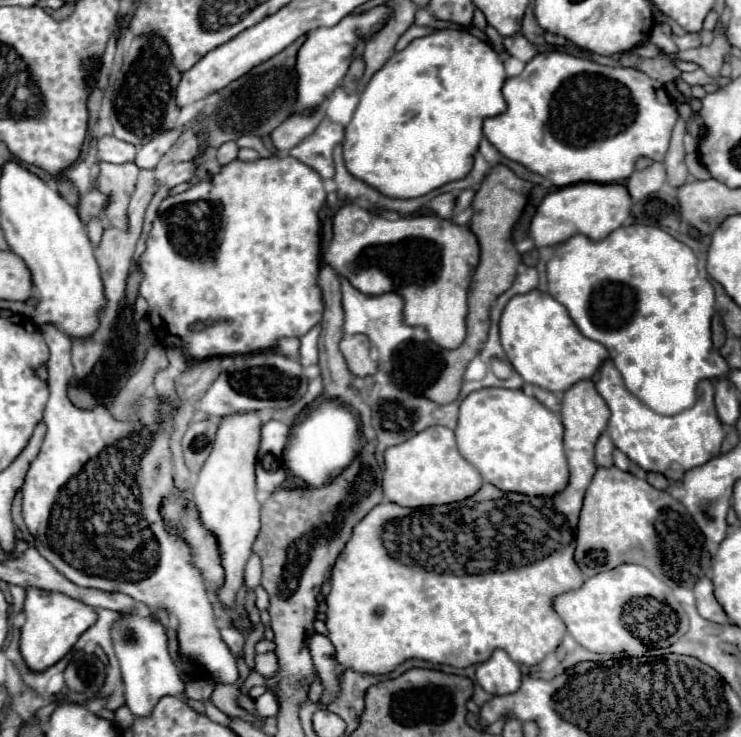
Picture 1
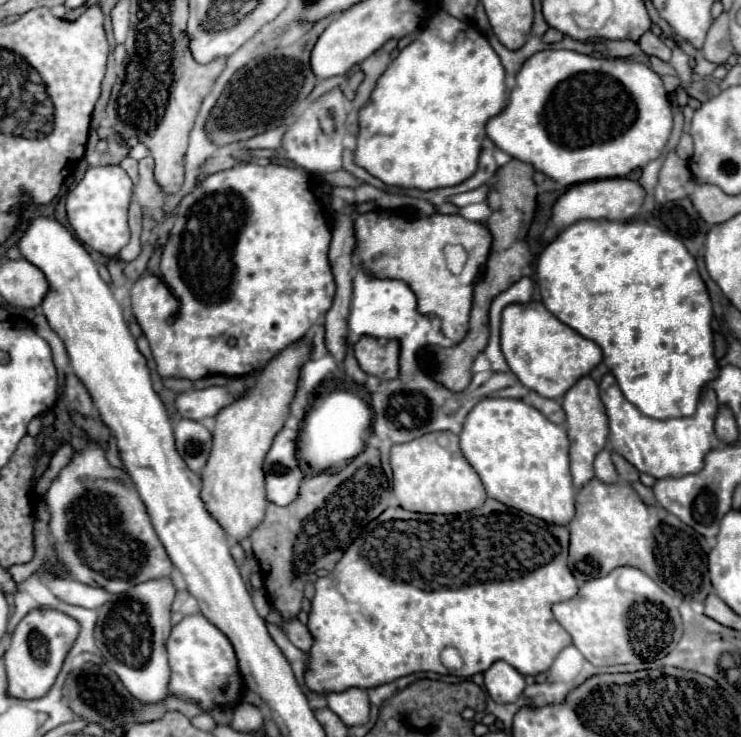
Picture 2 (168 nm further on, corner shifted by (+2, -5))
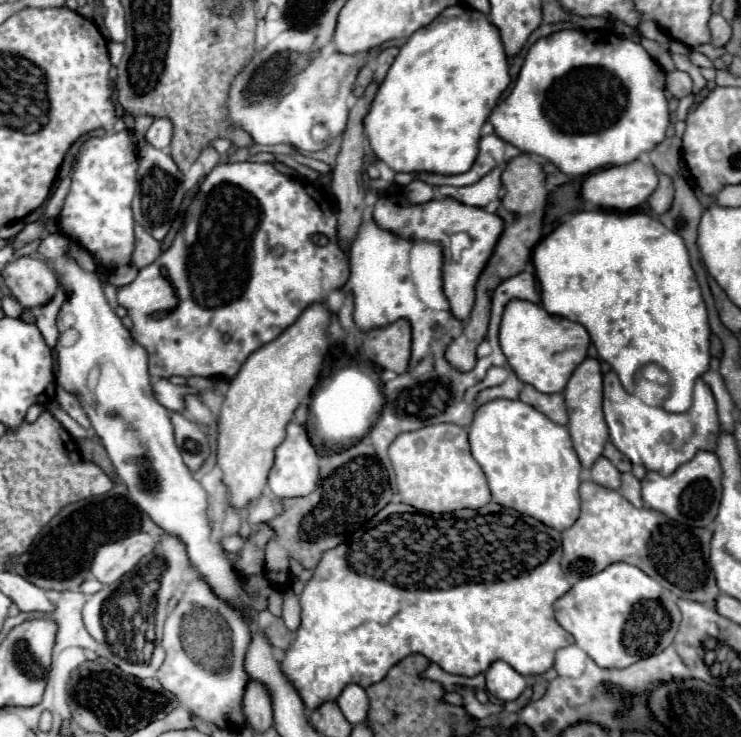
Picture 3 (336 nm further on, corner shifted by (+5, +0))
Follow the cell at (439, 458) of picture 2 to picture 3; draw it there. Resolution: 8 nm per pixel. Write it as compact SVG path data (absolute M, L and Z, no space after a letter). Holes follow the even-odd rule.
M436 424L400 434L390 444L388 456L404 504L424 512L454 512L460 508L480 508L490 502L486 476L470 454L466 430L456 424Z

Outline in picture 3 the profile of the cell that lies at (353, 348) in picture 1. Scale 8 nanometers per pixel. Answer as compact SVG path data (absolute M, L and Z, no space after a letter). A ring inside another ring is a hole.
M398 320L390 326L366 332L362 350L378 368L392 370L396 374L406 372L410 360L410 324L406 320Z

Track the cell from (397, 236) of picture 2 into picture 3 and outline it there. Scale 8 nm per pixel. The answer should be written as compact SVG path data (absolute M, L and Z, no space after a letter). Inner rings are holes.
M382 196L374 204L374 222L398 238L412 240L412 242L436 242L442 246L444 252L444 266L442 266L442 288L444 296L450 302L450 312L456 320L468 320L470 310L474 306L474 286L484 270L498 236L502 234L502 218L496 214L484 212L484 208L474 208L456 202L454 198L444 200L430 200L426 204L410 204L402 200L402 196Z

